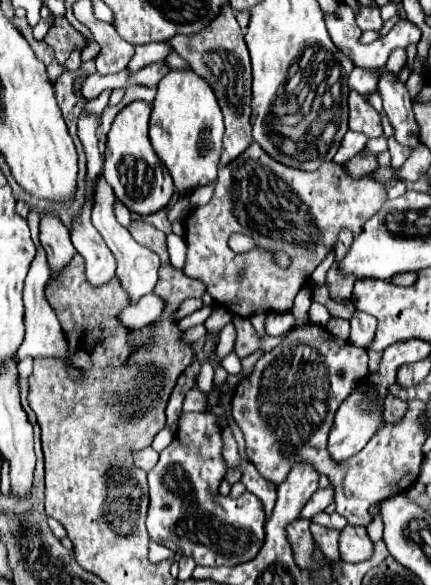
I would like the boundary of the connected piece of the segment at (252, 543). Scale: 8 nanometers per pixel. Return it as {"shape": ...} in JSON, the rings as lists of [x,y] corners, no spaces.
{"shape":[[[181,413],[175,439],[161,451],[159,463],[149,471],[149,511],[147,511],[147,531],[155,543],[169,547],[171,551],[179,551],[195,559],[197,565],[241,565],[251,561],[259,549],[263,547],[263,525],[265,511],[263,503],[253,493],[243,493],[241,497],[223,497],[219,493],[219,485],[227,472],[223,460],[223,439],[221,427],[213,413]]]}

